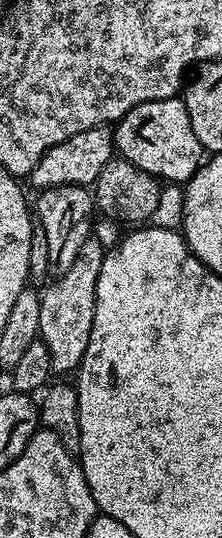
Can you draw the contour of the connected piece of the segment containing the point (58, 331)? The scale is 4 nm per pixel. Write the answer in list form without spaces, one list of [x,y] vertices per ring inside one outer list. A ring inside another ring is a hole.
[[[87,237],[85,243],[81,243],[81,251],[77,251],[77,259],[73,259],[69,271],[44,284],[39,293],[41,323],[38,340],[49,347],[49,363],[51,372],[55,375],[67,375],[63,373],[69,372],[72,374],[78,370],[83,362],[85,347],[89,347],[89,335],[93,332],[93,311],[97,303],[97,275],[101,275],[105,252],[105,245],[97,237]]]

